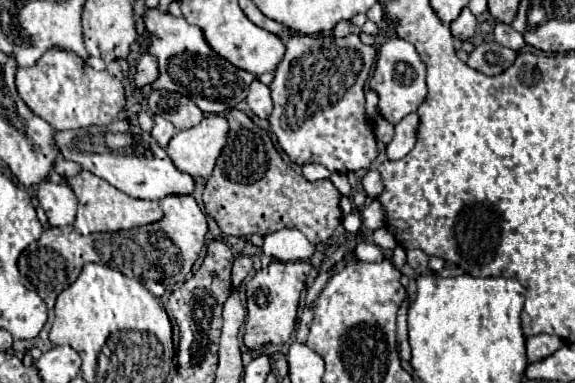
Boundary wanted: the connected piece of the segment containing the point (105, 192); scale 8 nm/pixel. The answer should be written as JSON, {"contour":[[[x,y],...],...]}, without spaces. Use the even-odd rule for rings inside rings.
{"contour":[[[80,171],[74,177],[66,177],[66,181],[68,181],[70,189],[78,197],[78,213],[76,213],[74,229],[80,235],[90,235],[90,233],[98,233],[98,231],[132,229],[132,227],[140,227],[140,225],[148,225],[148,223],[160,221],[162,215],[164,215],[158,201],[132,199],[126,193],[118,191],[116,187],[112,187],[110,183],[106,183],[104,179],[92,175],[88,171]]]}

